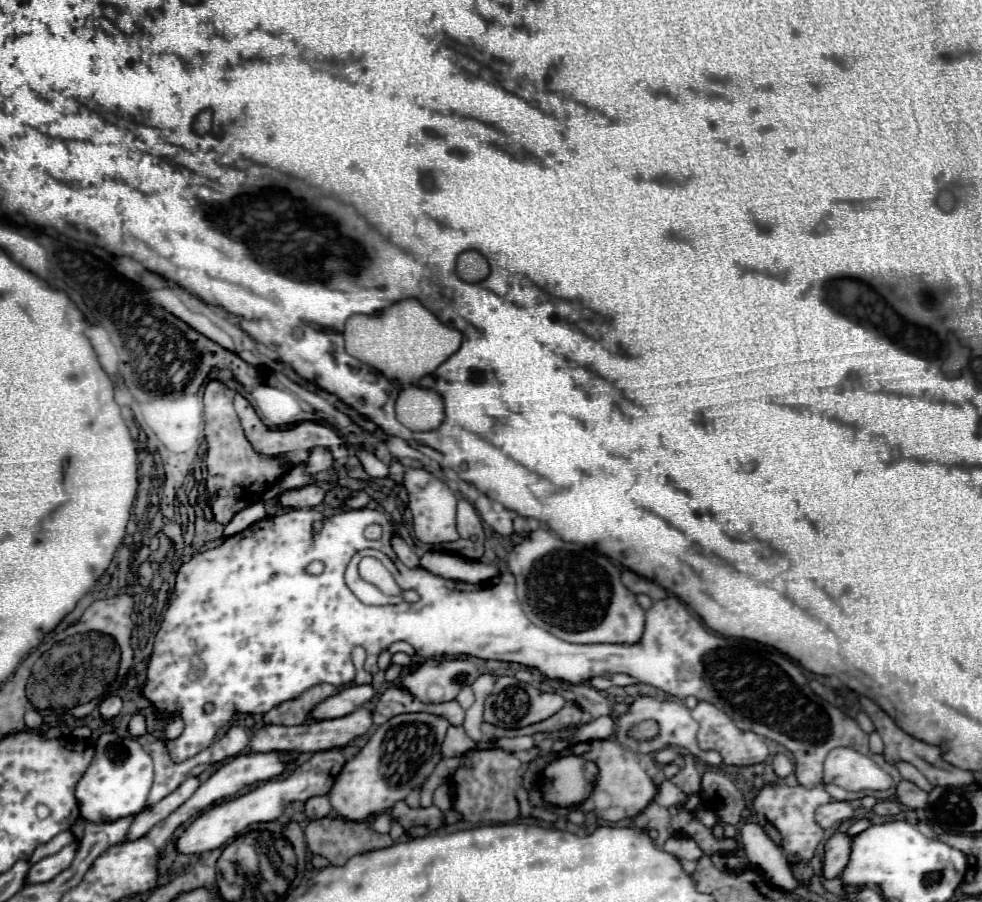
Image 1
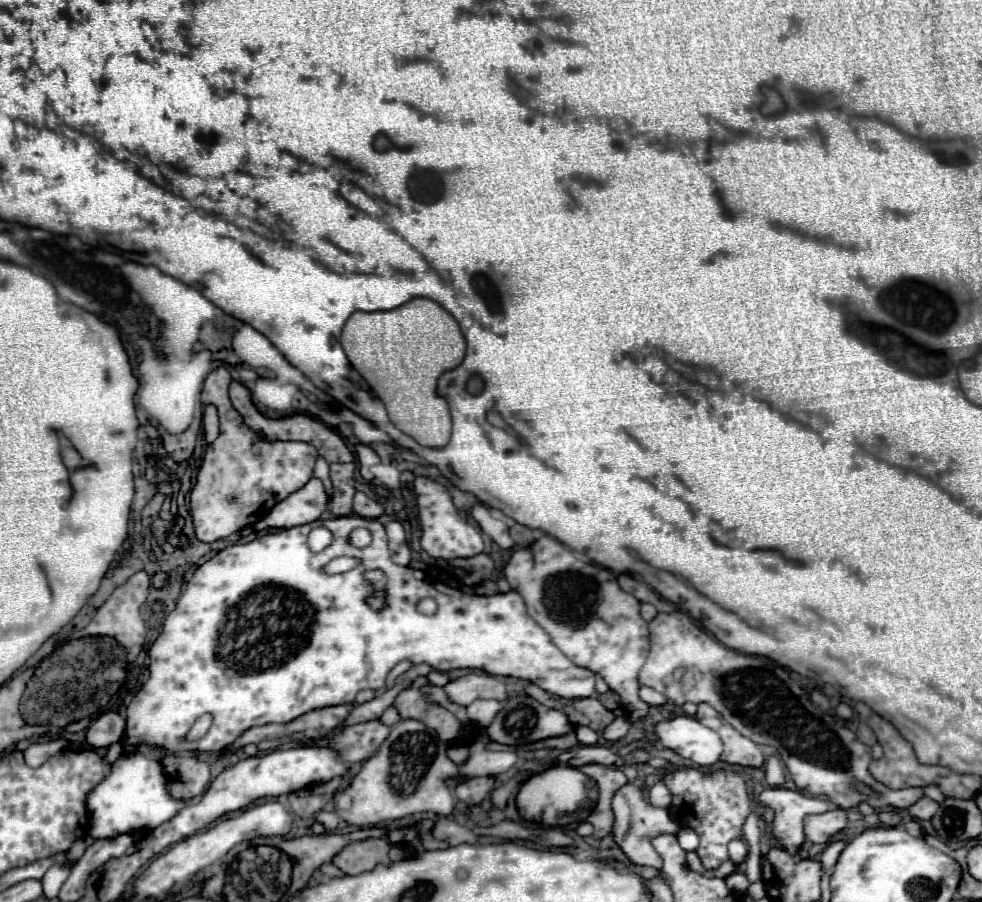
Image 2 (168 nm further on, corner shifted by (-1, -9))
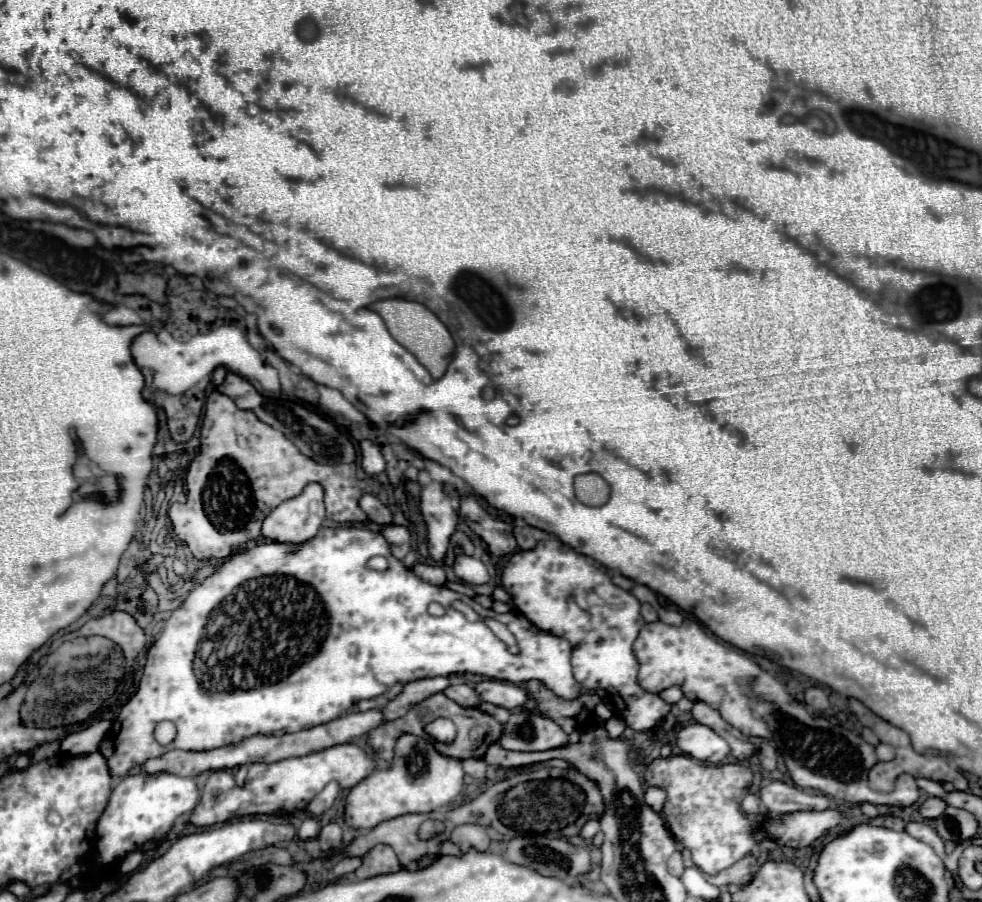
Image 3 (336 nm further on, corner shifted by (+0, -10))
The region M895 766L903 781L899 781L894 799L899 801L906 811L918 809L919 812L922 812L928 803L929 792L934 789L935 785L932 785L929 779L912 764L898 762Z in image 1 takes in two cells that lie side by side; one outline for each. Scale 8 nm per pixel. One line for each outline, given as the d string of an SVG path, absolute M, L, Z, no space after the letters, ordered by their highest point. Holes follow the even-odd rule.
M898 762L895 766L900 772L903 780L910 781L914 783L914 785L920 787L920 789L923 789L927 792L930 792L932 789L934 789L935 785L932 785L929 779L927 779L927 777L925 777L921 771L918 771L914 765L906 762Z
M899 781L894 799L903 805L904 810L918 809L919 812L926 807L929 799L929 792L920 789L910 781Z

